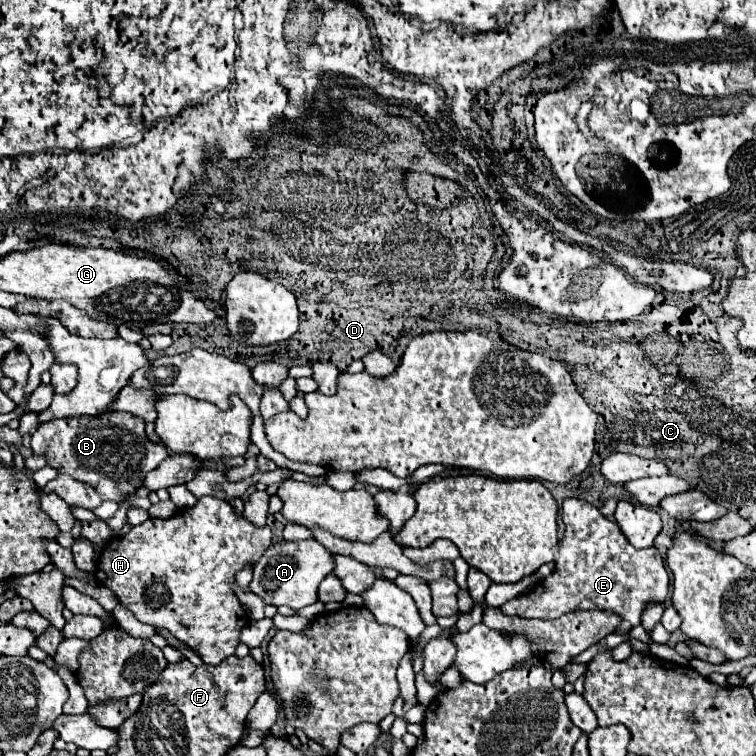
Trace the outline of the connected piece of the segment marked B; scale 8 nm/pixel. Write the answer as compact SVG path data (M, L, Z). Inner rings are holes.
M104 412L96 416L82 418L54 418L54 422L42 422L30 440L32 454L42 454L48 460L48 466L56 468L58 474L68 474L74 480L90 484L102 500L122 502L128 494L132 496L138 488L146 472L154 470L166 456L168 450L148 440L144 432L144 422L130 412Z

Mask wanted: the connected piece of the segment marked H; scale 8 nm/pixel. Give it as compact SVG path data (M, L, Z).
M206 496L198 498L194 508L180 510L168 520L148 518L124 536L112 538L100 554L96 580L110 588L120 606L130 610L140 622L168 630L172 636L194 648L206 664L220 664L234 654L240 630L250 622L248 612L232 590L234 578L248 564L256 564L270 546L272 530L268 526L256 526L242 512L236 512L230 502Z

